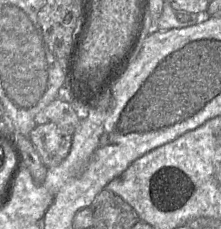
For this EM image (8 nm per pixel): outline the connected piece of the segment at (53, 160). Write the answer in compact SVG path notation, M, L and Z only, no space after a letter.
M54 123L37 125L28 139L47 168L58 166L69 154L72 136L63 134Z

